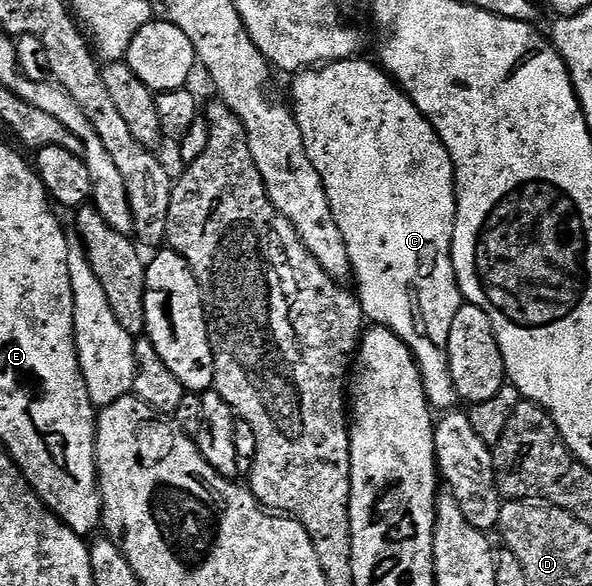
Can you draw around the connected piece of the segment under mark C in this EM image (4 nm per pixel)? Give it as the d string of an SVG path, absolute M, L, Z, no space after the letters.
M356 57L342 59L339 63L328 63L318 69L298 72L294 76L295 84L291 87L291 99L295 102L293 114L301 129L305 153L323 182L332 221L337 225L343 238L348 261L351 262L351 275L353 280L355 279L356 285L359 286L357 298L364 316L372 324L388 327L411 351L411 354L415 356L419 373L423 377L423 388L427 394L428 404L436 412L446 413L452 410L457 403L455 386L447 364L449 325L453 323L457 309L465 302L465 297L459 292L459 286L455 283L455 270L451 265L451 229L455 223L455 170L452 169L449 153L443 142L439 140L439 134L433 129L431 122L416 109L411 98L402 91L398 83L383 70L382 66L372 63L366 63L363 57Z

